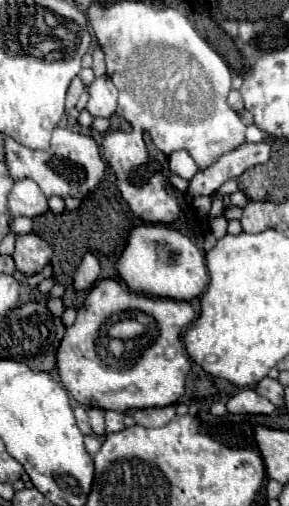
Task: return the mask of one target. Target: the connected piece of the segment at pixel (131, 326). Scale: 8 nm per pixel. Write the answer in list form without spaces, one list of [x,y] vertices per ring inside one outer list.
[[[99,280],[85,304],[77,310],[77,320],[65,330],[57,350],[57,370],[69,394],[87,408],[127,412],[135,408],[157,408],[175,404],[185,392],[185,380],[191,374],[191,358],[183,344],[183,332],[197,320],[189,302],[169,298],[149,298],[131,292],[115,280]]]

